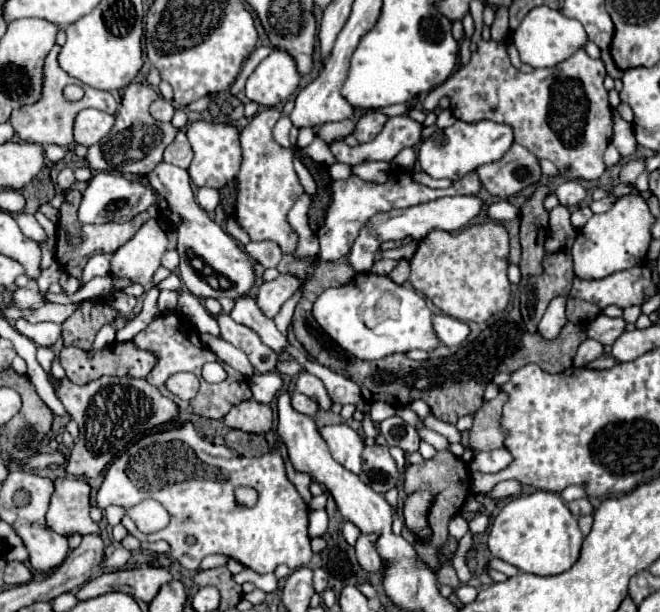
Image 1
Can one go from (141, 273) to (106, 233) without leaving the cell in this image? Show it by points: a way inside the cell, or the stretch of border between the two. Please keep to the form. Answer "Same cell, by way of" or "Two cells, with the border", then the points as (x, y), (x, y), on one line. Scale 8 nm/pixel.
Two cells, with the border (110, 255), (113, 255), (123, 244), (126, 244), (133, 238), (147, 220), (161, 218)

